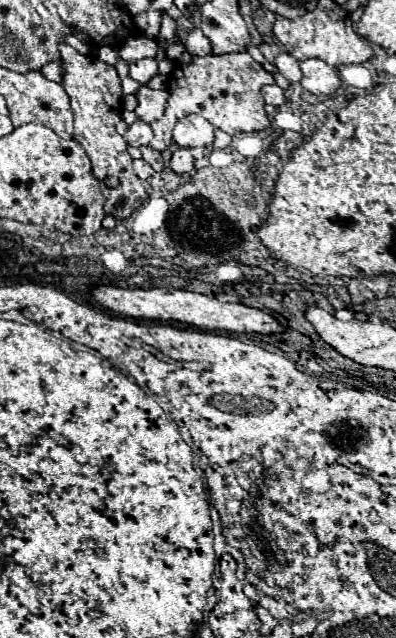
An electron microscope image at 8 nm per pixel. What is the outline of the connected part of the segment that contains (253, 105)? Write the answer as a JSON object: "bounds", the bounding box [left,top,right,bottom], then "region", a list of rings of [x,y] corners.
{"bounds":[148,52,274,152],"region":[[[238,52],[236,64],[234,58],[230,60],[228,56],[208,54],[204,58],[194,58],[194,62],[190,64],[178,66],[172,72],[172,82],[168,76],[168,106],[164,116],[150,124],[154,130],[154,138],[148,146],[158,152],[170,148],[174,124],[188,114],[200,114],[214,128],[220,128],[230,136],[234,136],[236,132],[266,130],[270,126],[270,120],[264,110],[264,100],[260,96],[260,88],[266,84],[274,84],[274,74],[266,72],[264,66],[258,64],[248,52]]]}

